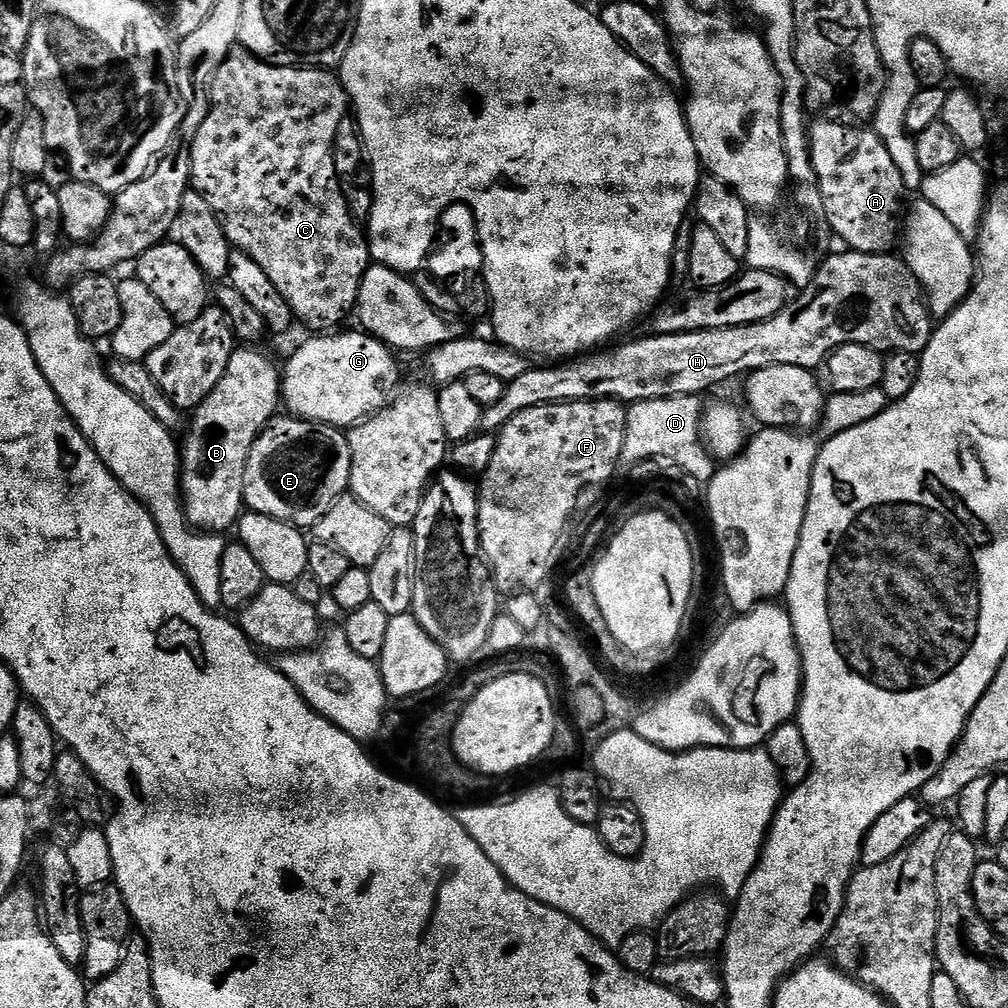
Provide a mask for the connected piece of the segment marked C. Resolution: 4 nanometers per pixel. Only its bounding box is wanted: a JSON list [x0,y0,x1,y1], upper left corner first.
[190,50,370,334]

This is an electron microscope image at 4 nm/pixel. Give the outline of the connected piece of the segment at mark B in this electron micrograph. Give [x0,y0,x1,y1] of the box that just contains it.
[180,346,281,534]

